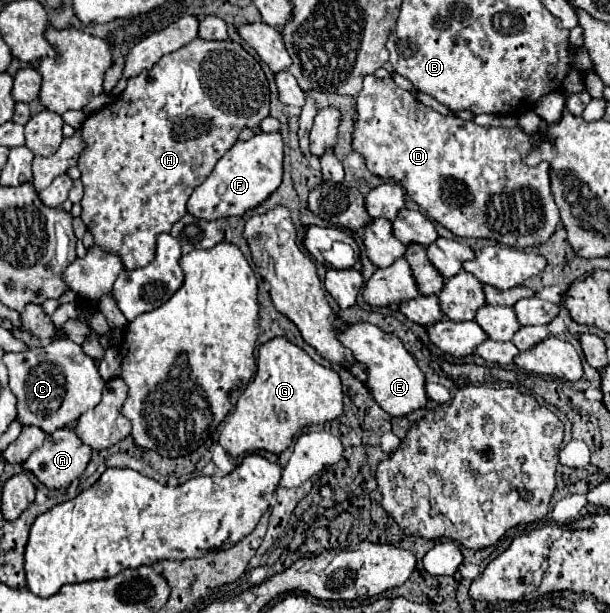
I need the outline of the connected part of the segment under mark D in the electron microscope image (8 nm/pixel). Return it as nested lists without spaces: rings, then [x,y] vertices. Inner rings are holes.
[[[367,75],[357,95],[357,121],[353,129],[353,149],[361,153],[367,167],[377,177],[387,177],[405,187],[407,195],[437,223],[455,237],[485,237],[507,247],[533,247],[545,243],[559,223],[559,209],[553,201],[549,165],[529,167],[523,159],[543,141],[553,141],[549,127],[555,123],[541,121],[537,133],[527,135],[521,127],[481,127],[459,117],[445,117],[425,107],[409,91],[397,87],[391,77],[377,79]]]

